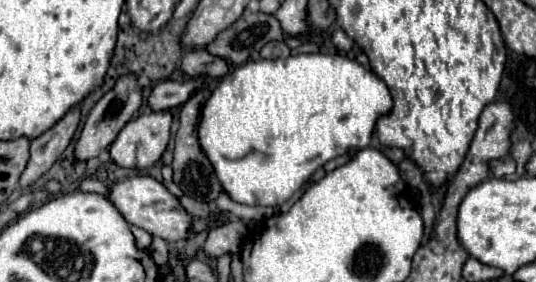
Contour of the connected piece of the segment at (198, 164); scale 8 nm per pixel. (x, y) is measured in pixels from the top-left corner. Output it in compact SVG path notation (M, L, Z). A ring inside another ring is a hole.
M210 89L196 91L180 109L180 129L176 133L174 161L172 161L172 171L174 171L172 181L184 191L184 195L212 205L218 199L218 195L222 193L222 187L218 185L218 179L214 177L214 169L212 169L208 157L202 153L202 149L198 145L198 135L196 135L196 127L200 121L200 109L202 109L202 103L208 99L208 93L210 93Z

